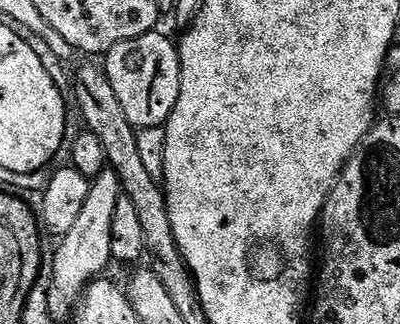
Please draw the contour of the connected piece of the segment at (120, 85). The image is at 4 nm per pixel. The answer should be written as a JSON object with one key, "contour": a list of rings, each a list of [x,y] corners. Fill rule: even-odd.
{"contour":[[[160,31],[143,33],[140,37],[130,37],[128,41],[117,43],[105,54],[105,70],[109,83],[112,84],[113,92],[121,105],[121,111],[125,113],[125,119],[136,130],[155,129],[166,126],[172,113],[177,107],[177,99],[181,91],[181,63],[179,62],[179,51],[176,42],[170,41]]]}

